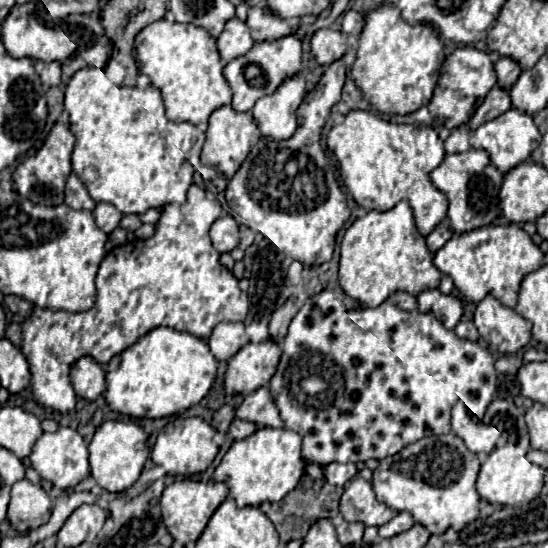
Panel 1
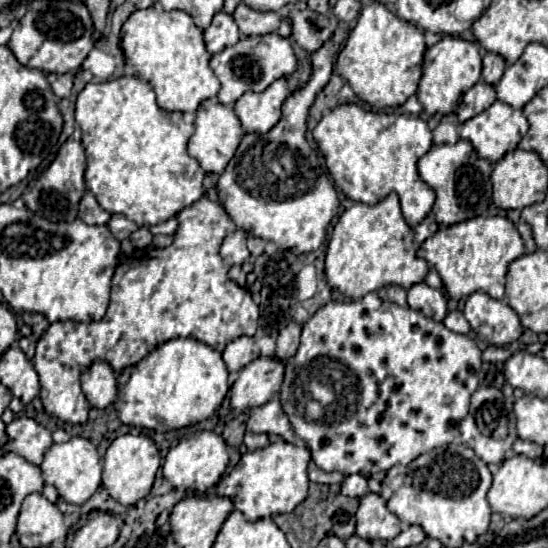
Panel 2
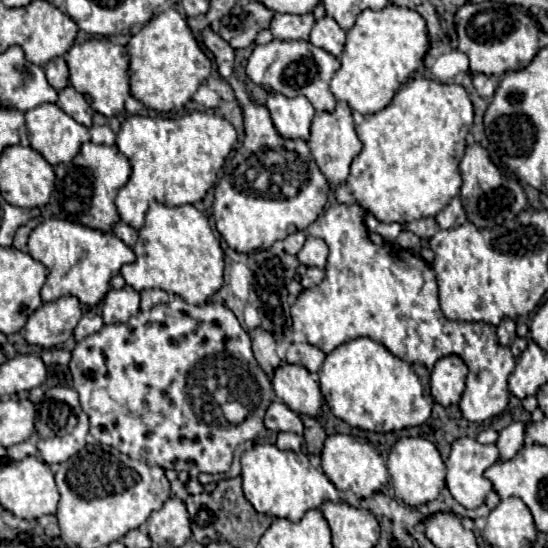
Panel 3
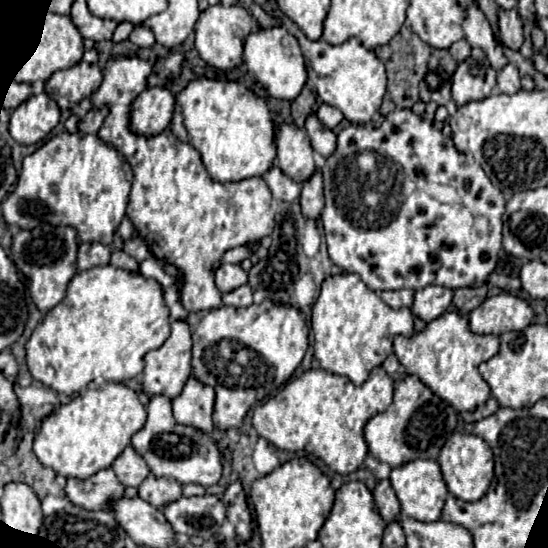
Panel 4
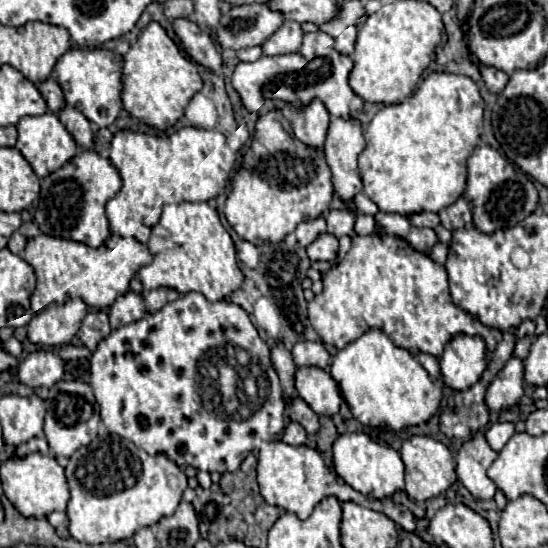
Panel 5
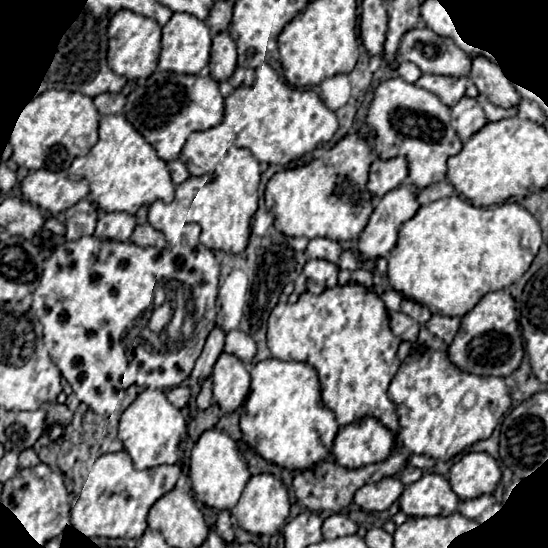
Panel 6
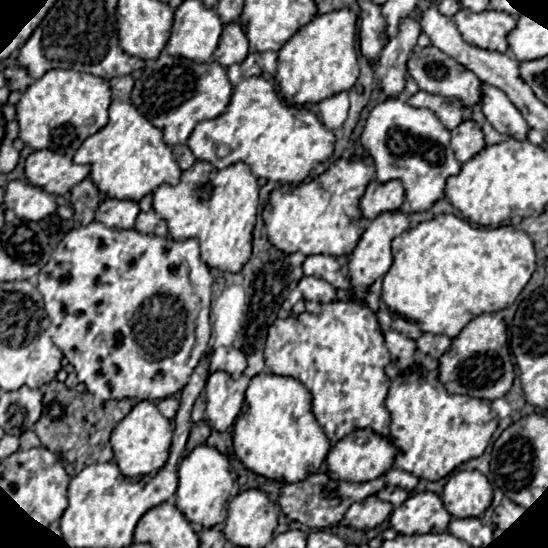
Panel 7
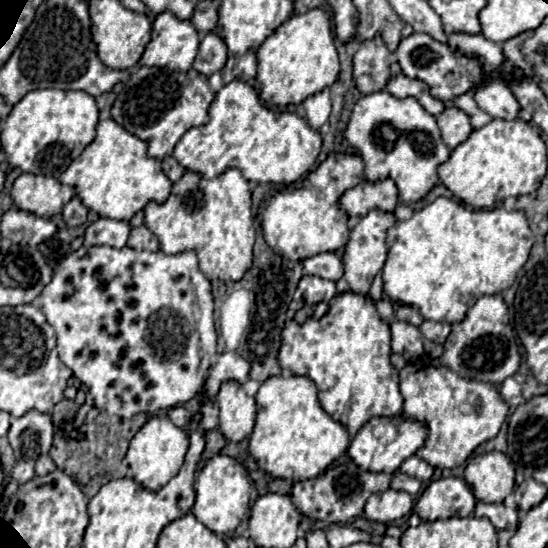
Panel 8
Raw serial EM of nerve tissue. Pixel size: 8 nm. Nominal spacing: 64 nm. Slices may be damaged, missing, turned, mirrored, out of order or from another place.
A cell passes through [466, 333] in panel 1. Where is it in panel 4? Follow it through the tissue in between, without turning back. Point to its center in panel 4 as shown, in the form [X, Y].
[465, 299]

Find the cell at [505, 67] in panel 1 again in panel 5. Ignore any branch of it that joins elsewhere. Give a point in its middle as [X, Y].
[51, 89]

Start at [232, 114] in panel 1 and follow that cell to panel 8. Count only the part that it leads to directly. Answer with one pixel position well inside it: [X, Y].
[366, 252]

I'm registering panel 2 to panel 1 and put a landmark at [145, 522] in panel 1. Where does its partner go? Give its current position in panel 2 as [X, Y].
[157, 533]

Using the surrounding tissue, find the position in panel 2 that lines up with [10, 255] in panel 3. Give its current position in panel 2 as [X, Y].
[537, 255]

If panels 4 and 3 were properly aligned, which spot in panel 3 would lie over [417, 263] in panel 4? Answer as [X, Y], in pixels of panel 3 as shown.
[147, 341]

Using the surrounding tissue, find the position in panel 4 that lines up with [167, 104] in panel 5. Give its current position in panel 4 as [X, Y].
[293, 475]

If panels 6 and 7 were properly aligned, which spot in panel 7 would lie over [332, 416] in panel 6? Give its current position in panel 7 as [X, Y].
[324, 432]

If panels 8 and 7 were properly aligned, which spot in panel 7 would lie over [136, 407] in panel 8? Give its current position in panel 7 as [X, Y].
[125, 394]

